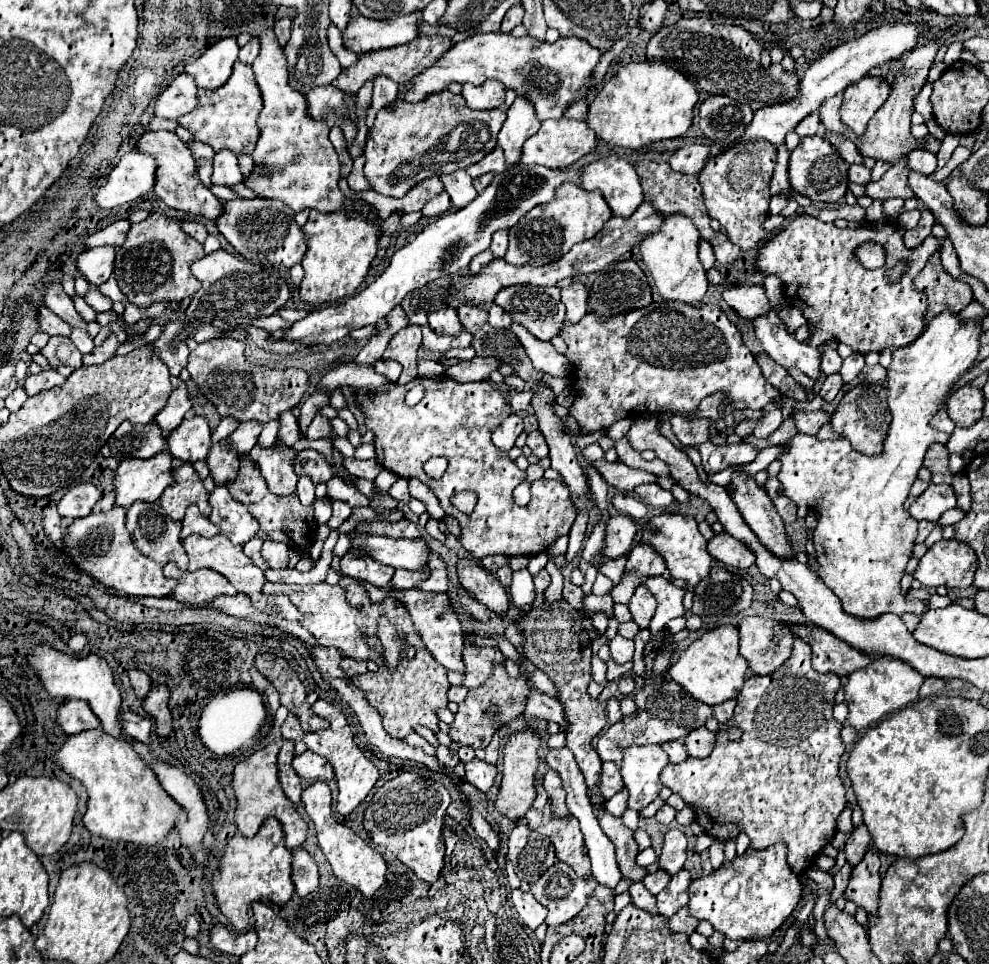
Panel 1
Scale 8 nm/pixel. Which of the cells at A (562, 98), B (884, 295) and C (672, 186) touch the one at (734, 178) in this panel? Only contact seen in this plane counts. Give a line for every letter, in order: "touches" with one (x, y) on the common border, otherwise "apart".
A: apart
B: touches (765, 242)
C: touches (703, 197)

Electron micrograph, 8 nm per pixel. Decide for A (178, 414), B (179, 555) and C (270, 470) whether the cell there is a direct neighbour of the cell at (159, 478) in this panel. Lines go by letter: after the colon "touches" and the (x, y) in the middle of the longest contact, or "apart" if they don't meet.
A: apart
B: touches (142, 501)
C: apart

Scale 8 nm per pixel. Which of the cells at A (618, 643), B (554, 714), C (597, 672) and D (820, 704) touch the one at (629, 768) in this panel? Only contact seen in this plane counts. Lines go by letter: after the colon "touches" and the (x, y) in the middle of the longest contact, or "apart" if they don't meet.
A: apart
B: apart
C: apart
D: touches (660, 774)

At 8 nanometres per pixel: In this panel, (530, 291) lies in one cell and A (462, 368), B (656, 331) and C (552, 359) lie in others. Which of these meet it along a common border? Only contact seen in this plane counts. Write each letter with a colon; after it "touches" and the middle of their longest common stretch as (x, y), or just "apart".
A: apart
B: touches (561, 327)
C: touches (530, 332)

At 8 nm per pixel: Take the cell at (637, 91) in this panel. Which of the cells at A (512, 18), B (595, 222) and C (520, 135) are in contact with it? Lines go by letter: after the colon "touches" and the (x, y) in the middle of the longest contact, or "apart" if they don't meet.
A: apart
B: apart
C: apart

